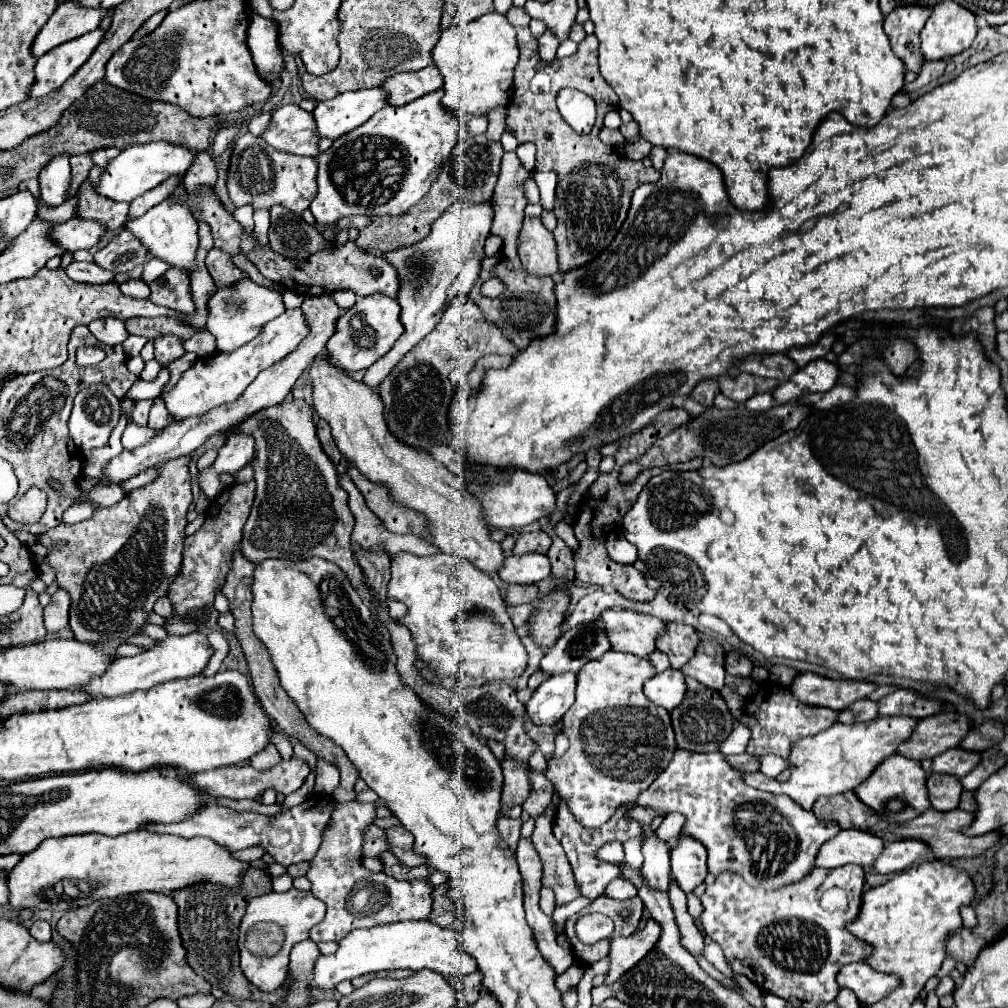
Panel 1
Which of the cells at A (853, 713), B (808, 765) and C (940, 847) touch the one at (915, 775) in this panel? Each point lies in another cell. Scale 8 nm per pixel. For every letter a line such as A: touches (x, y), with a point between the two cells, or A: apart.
A: apart
B: touches (873, 770)
C: touches (917, 816)

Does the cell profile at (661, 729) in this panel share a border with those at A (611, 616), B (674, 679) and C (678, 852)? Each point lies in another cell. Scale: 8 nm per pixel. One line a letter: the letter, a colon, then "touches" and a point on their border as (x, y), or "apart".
A: touches (628, 652)
B: touches (649, 698)
C: apart

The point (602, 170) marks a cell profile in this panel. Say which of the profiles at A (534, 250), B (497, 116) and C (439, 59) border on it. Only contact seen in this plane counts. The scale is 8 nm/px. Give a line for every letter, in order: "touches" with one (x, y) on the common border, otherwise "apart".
A: touches (556, 251)
B: touches (505, 117)
C: touches (518, 56)

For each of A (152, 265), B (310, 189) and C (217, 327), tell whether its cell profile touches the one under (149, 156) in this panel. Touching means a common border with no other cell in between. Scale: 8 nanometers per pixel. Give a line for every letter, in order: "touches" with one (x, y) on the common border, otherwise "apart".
A: apart
B: apart
C: apart

